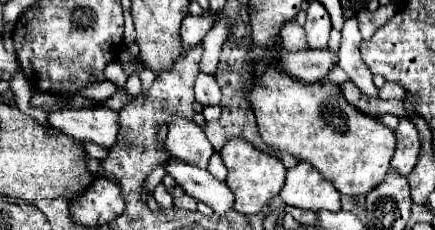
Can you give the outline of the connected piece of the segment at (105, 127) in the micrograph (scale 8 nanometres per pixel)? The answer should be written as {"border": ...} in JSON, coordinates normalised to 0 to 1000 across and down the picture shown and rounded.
{"border":[[[239,461],[115,487],[110,530],[120,557],[133,557],[184,617],[207,609],[239,643],[257,643],[271,626],[276,583],[271,487],[248,478]]]}

